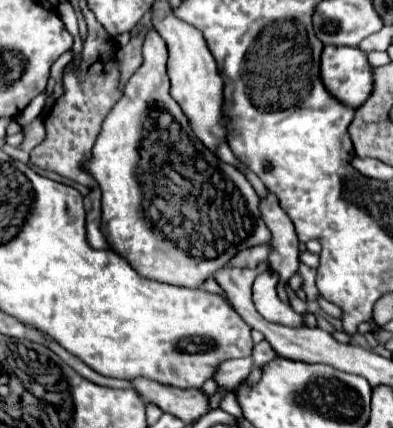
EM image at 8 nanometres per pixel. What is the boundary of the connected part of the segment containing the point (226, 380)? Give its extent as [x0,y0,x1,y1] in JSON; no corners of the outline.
[215,358,253,392]

